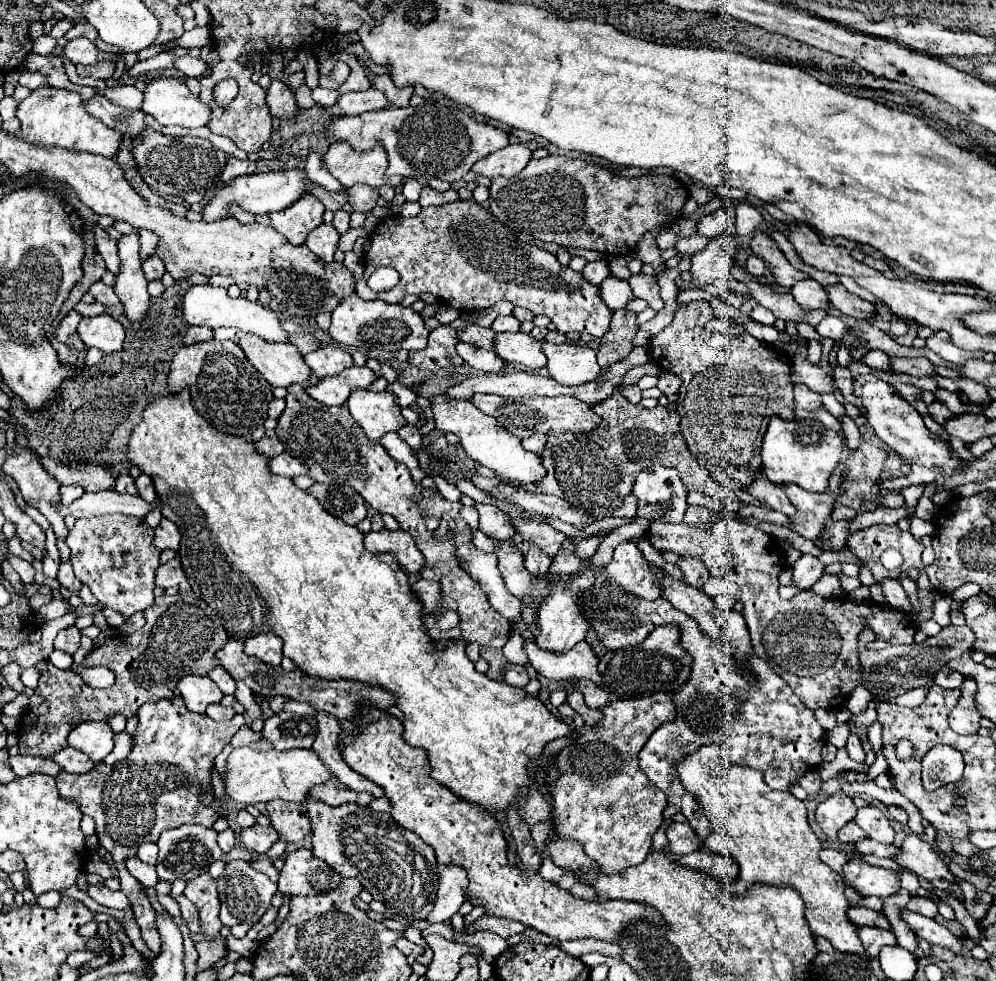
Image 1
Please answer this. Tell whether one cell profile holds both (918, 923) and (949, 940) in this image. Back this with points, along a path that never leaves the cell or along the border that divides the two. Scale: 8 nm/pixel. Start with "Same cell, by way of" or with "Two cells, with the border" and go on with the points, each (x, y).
Same cell, by way of (938, 930)

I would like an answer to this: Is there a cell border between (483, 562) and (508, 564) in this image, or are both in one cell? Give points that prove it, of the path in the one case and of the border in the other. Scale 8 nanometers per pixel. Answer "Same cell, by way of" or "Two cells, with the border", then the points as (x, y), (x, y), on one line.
Two cells, with the border (494, 554), (497, 556), (497, 567), (503, 576), (509, 593), (520, 599)

